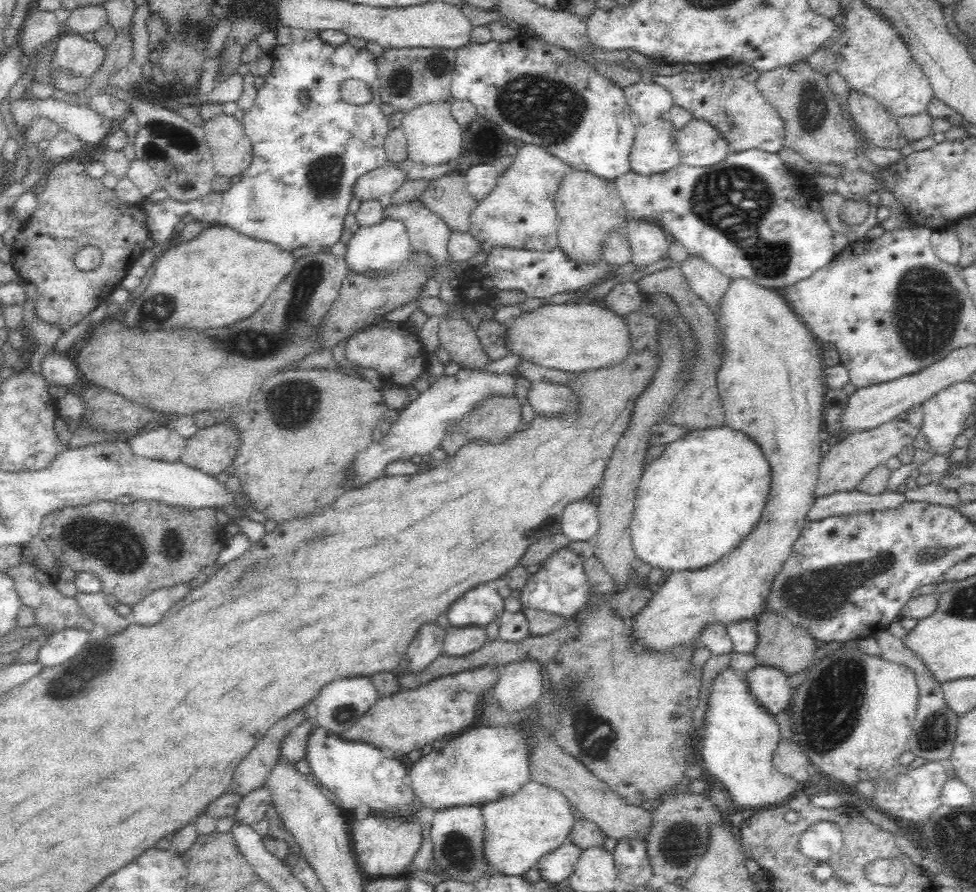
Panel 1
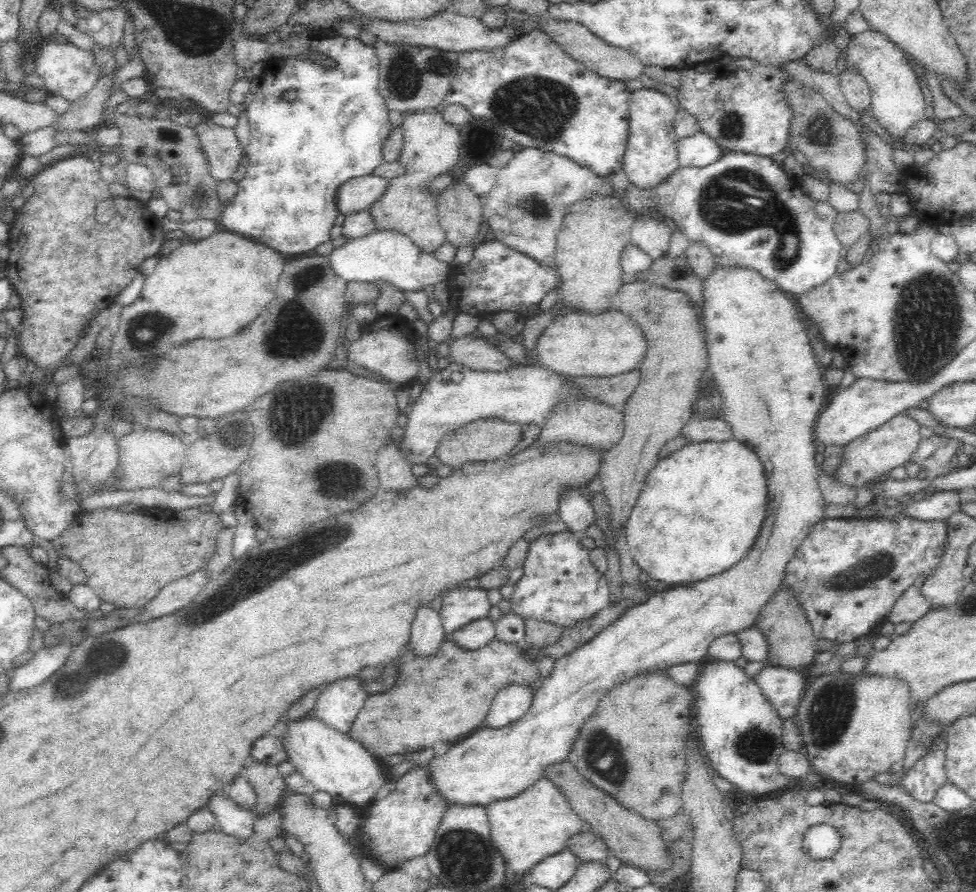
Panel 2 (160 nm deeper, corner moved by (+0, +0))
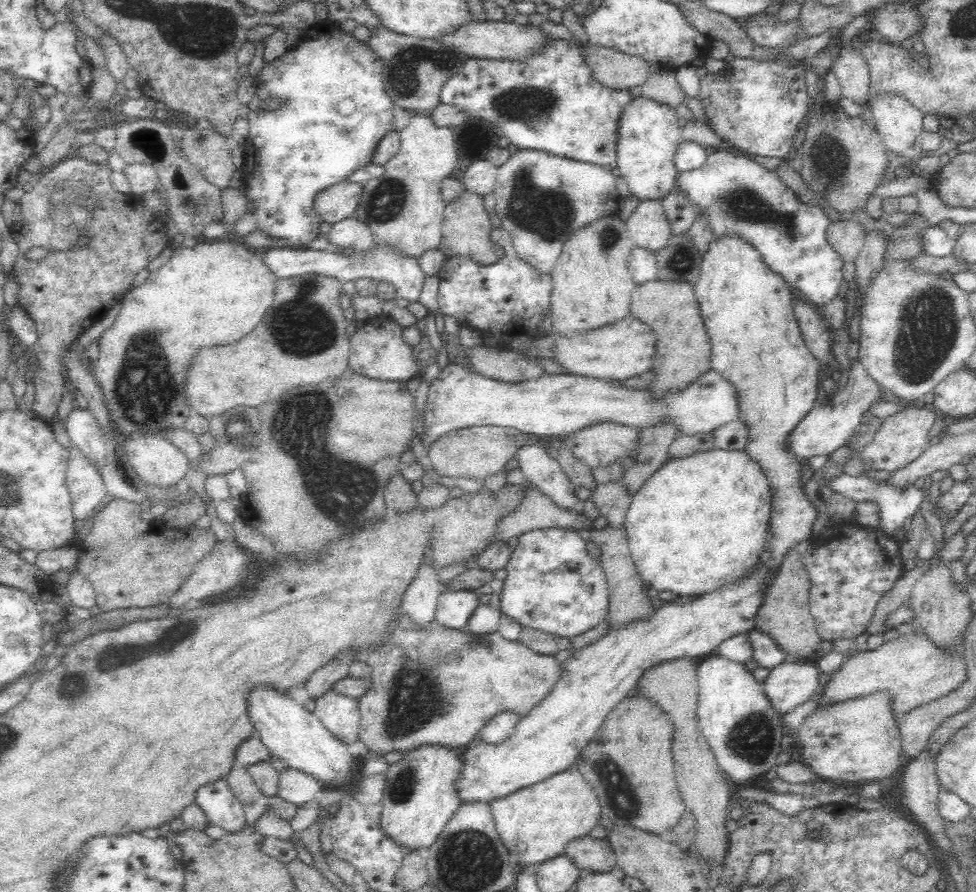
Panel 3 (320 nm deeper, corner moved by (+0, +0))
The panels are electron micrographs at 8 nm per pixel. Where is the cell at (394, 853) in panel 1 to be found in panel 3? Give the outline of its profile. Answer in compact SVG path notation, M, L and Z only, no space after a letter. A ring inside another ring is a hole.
M428 745L406 751L403 756L402 760L392 764L387 771L378 826L402 850L428 852L461 802L454 788L454 782L462 768L459 751Z

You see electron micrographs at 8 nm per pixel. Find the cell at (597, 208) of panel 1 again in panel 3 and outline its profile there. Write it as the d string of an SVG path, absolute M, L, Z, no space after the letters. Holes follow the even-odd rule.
M619 213L602 216L590 224L572 230L556 267L551 272L553 290L549 314L553 333L596 329L628 316L636 284L627 269L627 260L635 245Z

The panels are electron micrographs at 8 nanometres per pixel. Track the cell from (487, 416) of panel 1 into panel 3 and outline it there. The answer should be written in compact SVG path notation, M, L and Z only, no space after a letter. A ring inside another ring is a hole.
M471 426L447 432L429 448L428 460L440 477L476 476L481 480L498 474L507 462L516 457L522 446L537 444L539 437L514 428L501 426Z

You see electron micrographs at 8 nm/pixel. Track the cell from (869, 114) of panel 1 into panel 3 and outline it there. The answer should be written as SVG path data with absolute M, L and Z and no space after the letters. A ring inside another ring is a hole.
M852 45L835 51L831 70L840 83L841 96L865 107L870 98L870 65Z

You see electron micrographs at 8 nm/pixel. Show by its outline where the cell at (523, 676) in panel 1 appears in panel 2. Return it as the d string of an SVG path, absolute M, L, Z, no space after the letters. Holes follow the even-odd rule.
M510 683L499 688L491 702L484 726L502 728L518 721L532 707L535 690L530 683Z

